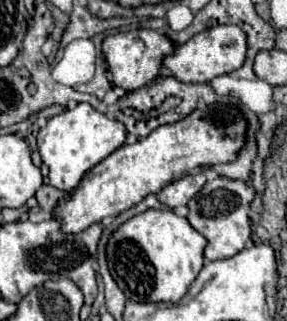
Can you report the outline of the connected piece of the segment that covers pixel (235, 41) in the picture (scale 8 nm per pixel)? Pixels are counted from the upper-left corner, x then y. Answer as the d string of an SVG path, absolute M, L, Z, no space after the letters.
M215 25L209 27L195 37L191 37L187 43L177 45L173 55L167 55L163 59L163 67L167 67L175 79L183 83L207 83L211 77L231 73L239 69L245 61L247 51L247 35L237 25Z

